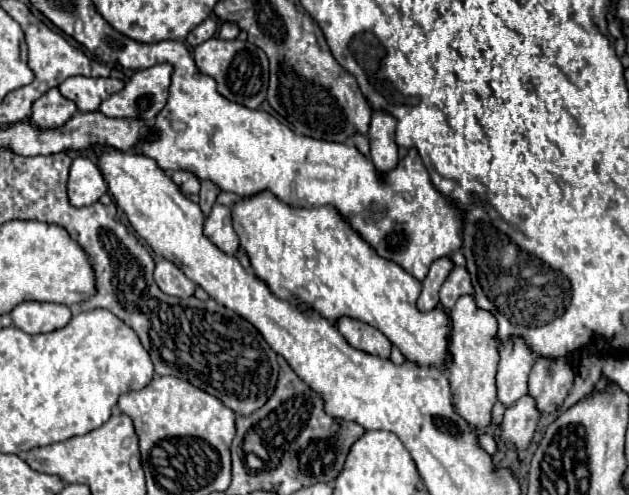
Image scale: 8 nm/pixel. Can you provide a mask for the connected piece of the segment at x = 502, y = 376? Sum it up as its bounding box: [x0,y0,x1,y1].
[497,338,535,408]

